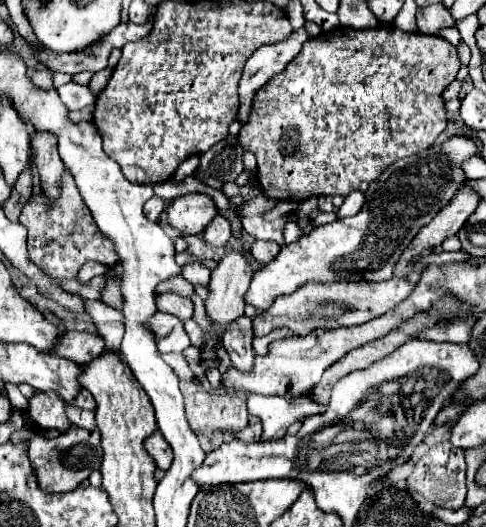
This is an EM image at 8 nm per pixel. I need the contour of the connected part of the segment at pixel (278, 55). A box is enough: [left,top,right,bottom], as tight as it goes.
[238,27,310,123]

